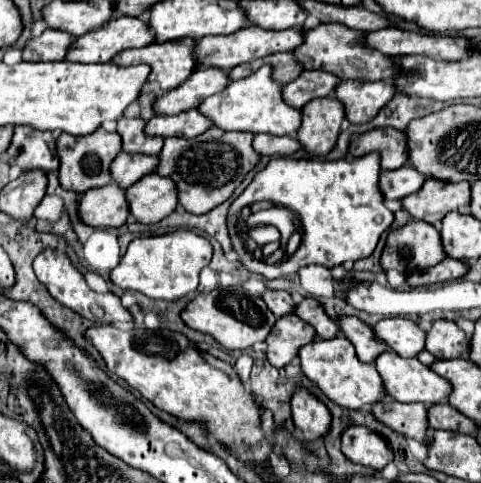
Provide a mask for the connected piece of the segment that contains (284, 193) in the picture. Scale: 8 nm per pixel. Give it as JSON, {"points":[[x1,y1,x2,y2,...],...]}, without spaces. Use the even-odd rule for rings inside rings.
{"points":[[368,153,354,161,322,161,322,159,292,159,278,157,262,169,254,181,244,189,244,193,232,203,228,213,228,229,234,241,234,249,240,253,244,267,252,273,260,273,266,279,286,277,296,273,300,267,318,263,324,267,336,267,344,261,370,257,378,245,380,235,392,225,394,215,384,207,384,197,378,187,380,177,380,155],[256,201,270,201,274,205,288,207,296,211,302,219,304,235,298,251,280,265,268,265,264,261,252,259,242,239,236,237,236,221,244,207]]}

